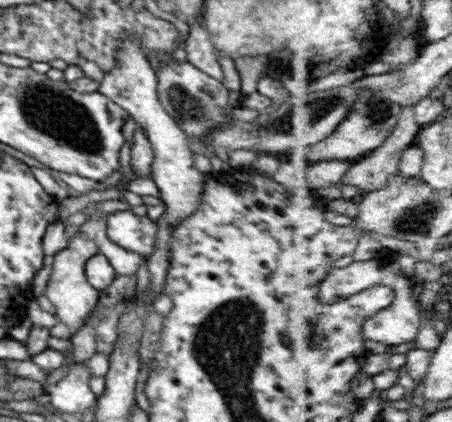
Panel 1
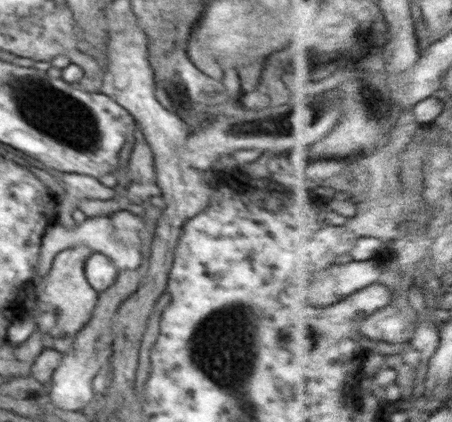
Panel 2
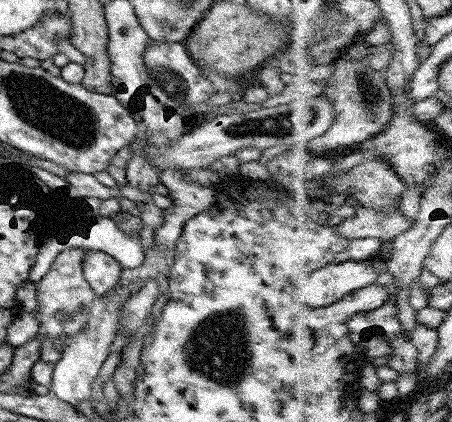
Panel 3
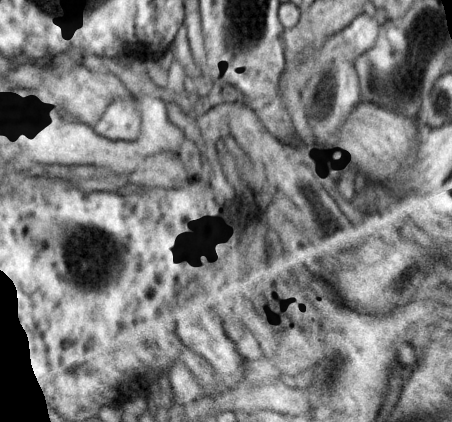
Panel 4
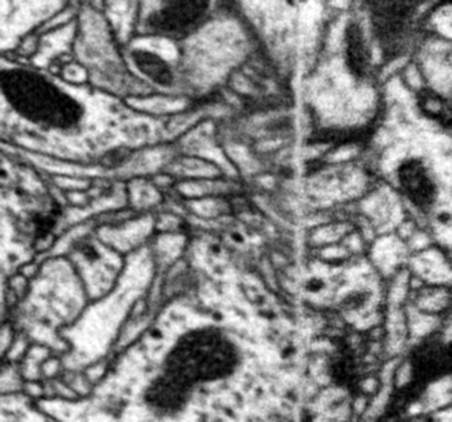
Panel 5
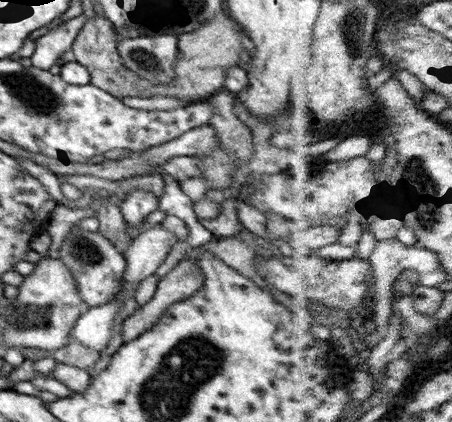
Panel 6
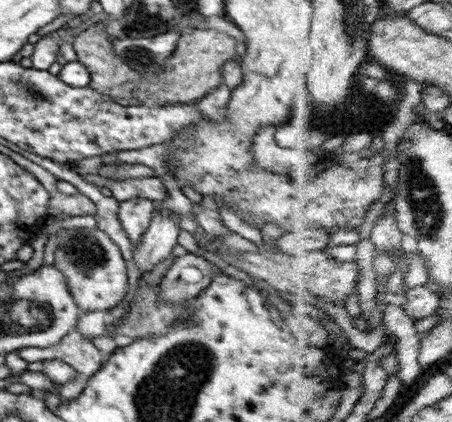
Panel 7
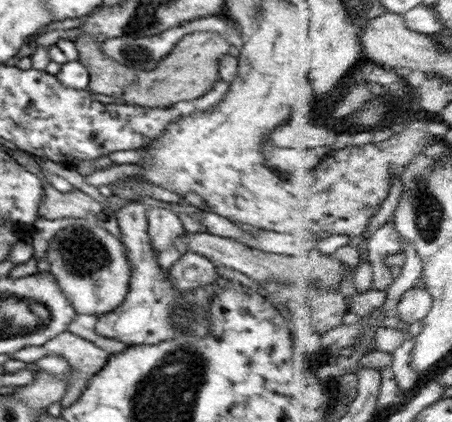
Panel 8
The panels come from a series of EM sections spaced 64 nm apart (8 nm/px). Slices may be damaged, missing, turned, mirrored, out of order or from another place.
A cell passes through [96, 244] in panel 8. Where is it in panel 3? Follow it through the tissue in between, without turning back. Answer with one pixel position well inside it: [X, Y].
[102, 273]

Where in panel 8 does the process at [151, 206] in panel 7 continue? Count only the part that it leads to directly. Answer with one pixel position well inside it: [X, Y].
[154, 310]

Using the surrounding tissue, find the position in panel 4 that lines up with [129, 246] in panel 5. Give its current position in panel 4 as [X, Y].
[154, 137]

